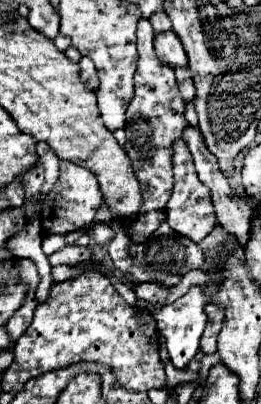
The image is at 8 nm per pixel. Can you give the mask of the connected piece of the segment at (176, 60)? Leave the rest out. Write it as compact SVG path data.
M163 32L155 36L155 54L171 68L187 68L187 54L175 32Z

